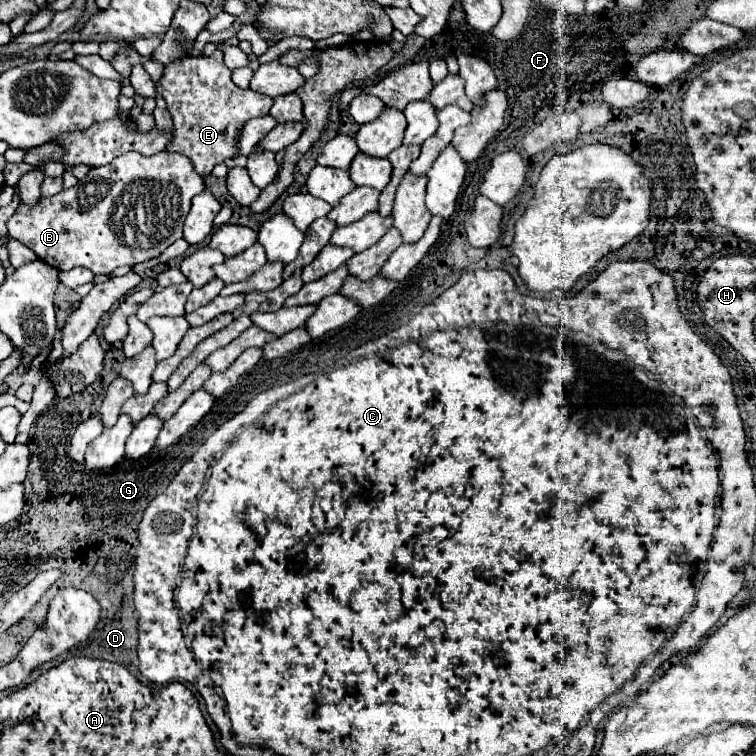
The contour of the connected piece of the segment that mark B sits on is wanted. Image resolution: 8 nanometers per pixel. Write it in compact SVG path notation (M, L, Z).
M129 151L113 159L109 165L91 169L83 181L79 181L71 189L57 193L55 197L41 197L33 207L21 203L9 217L7 231L11 239L21 241L39 259L59 271L85 267L93 271L93 275L107 275L123 265L151 261L159 257L171 243L181 239L183 221L191 209L191 197L201 193L203 189L203 177L195 173L187 157L167 151L145 157L137 151Z

